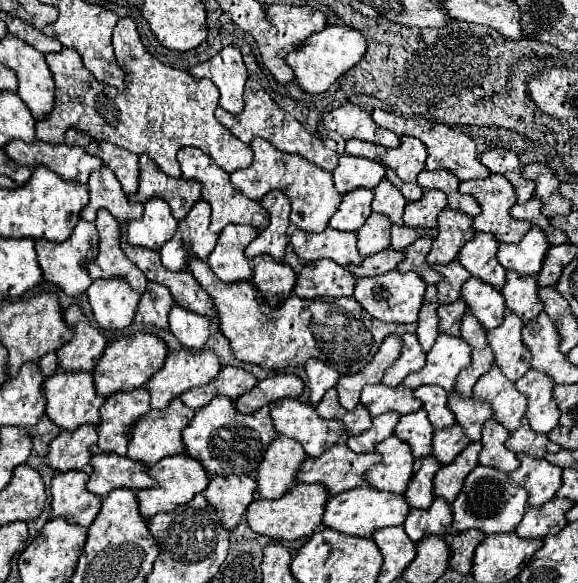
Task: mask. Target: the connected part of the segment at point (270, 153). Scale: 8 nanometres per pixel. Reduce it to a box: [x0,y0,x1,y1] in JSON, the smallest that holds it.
[230,138,342,234]

